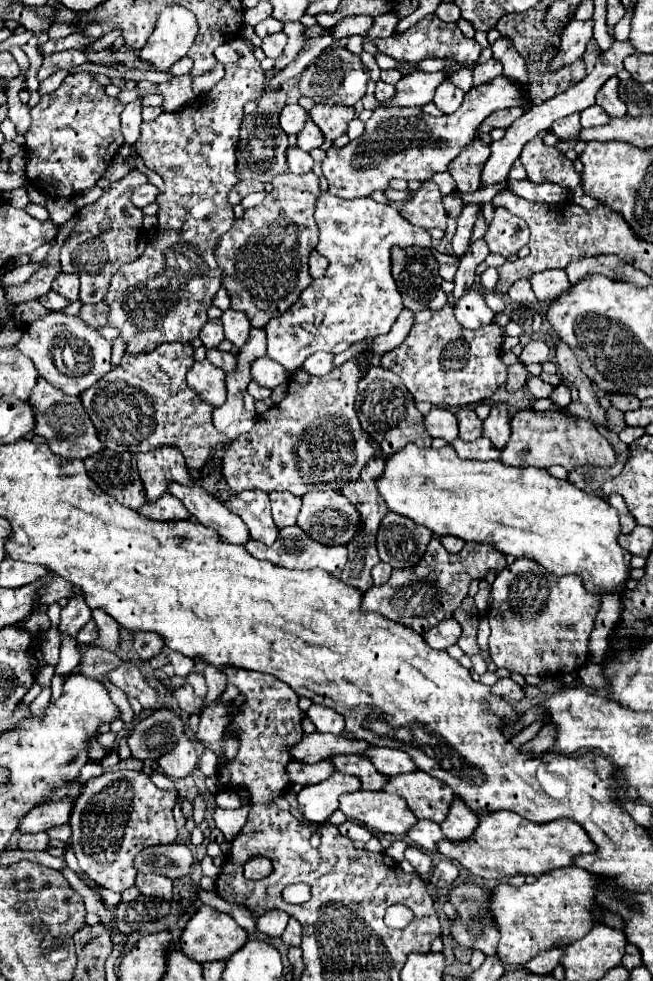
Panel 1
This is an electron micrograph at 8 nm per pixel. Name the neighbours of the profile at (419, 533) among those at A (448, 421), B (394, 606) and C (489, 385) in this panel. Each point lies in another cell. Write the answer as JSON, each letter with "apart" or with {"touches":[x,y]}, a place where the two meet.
{"A":"apart","B":{"touches":[420,559]},"C":"apart"}

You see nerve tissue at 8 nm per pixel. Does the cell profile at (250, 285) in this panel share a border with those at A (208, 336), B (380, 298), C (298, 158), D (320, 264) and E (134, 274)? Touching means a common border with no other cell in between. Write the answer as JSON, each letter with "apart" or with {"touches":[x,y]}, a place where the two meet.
{"A":"apart","B":{"touches":[290,306]},"C":{"touches":[300,174]},"D":{"touches":[308,263]},"E":{"touches":[216,249]}}

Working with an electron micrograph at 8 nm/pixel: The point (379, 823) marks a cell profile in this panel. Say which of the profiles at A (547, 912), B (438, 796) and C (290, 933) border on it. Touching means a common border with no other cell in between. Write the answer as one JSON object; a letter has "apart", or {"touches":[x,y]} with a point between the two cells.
{"A":"apart","B":{"touches":[404,800]},"C":"apart"}

